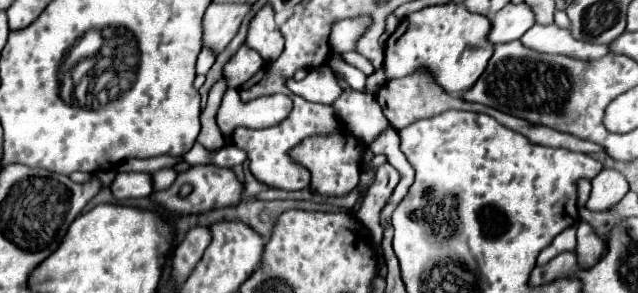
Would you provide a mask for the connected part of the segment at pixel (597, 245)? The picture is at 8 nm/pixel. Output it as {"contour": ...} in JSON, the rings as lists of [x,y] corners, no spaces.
{"contour":[[[580,221],[578,223],[578,243],[576,243],[578,265],[582,269],[590,269],[600,261],[602,255],[604,255],[604,241],[594,233],[594,229],[586,221]]]}

